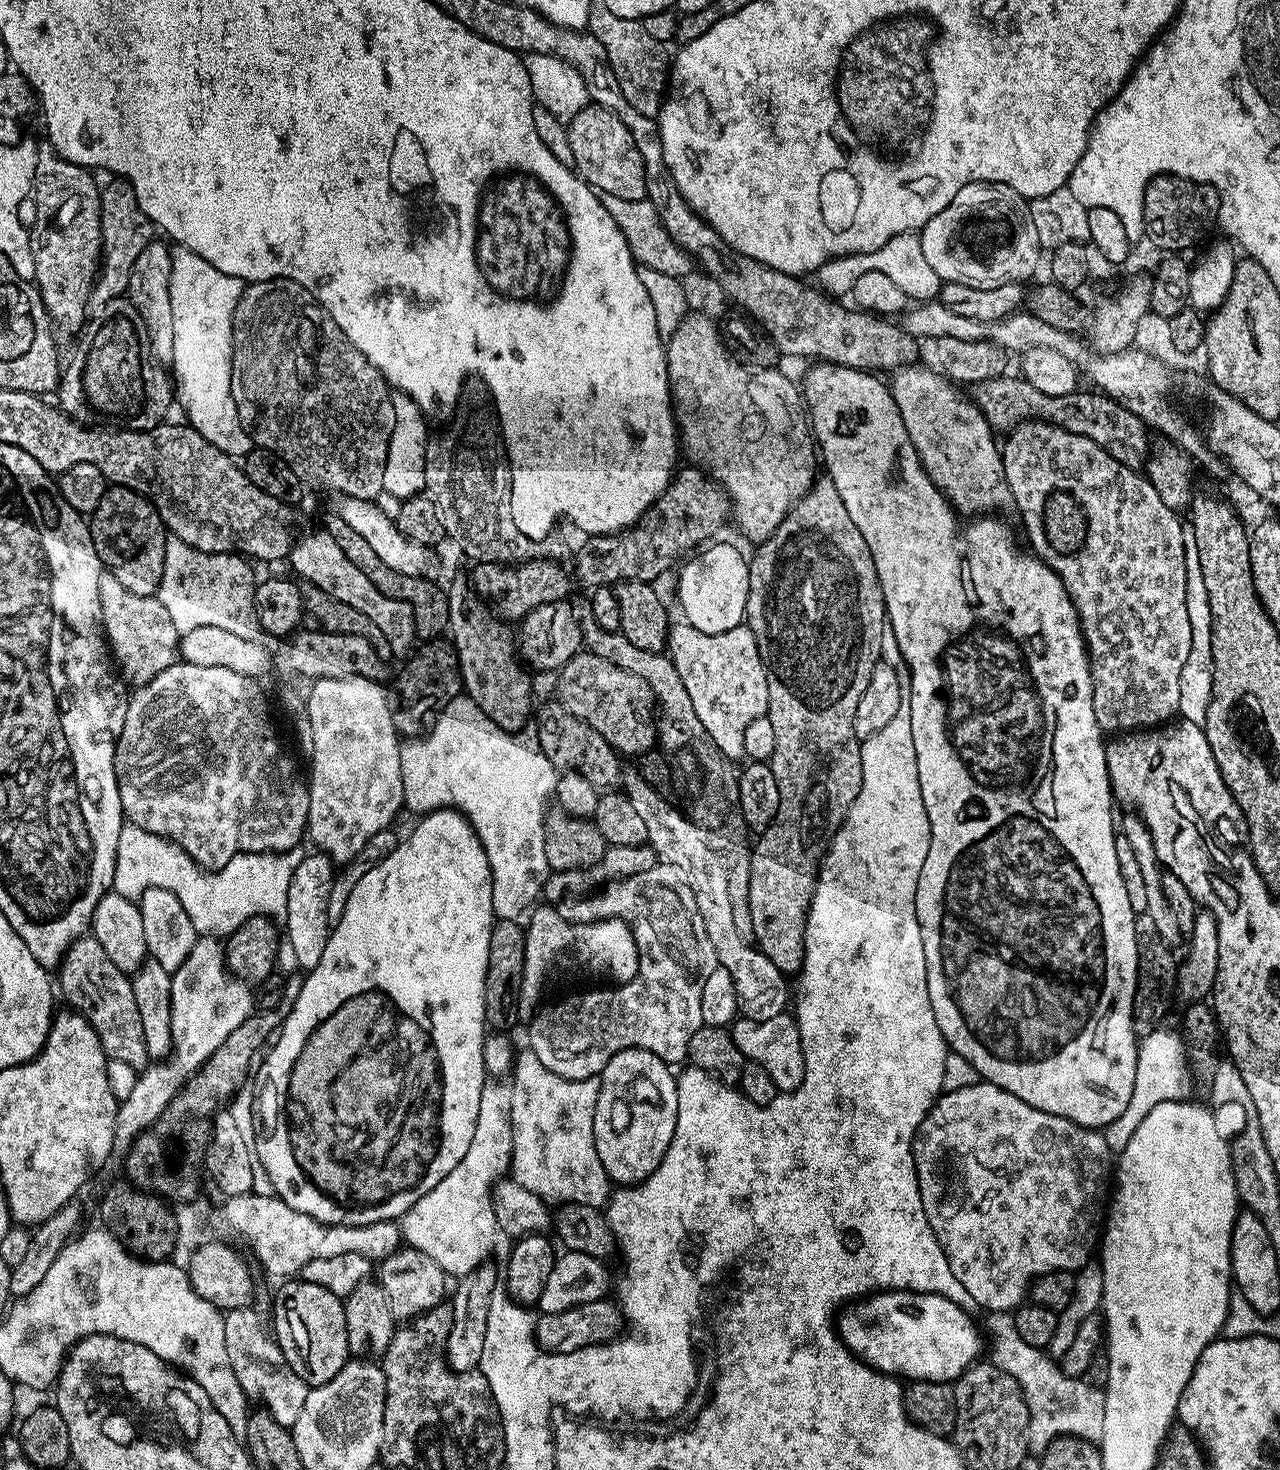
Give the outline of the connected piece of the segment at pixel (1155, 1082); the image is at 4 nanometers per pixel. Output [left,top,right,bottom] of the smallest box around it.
[1103,1026,1193,1154]

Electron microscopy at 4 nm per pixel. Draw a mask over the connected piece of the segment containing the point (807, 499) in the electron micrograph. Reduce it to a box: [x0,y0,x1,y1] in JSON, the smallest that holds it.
[744,483,886,974]

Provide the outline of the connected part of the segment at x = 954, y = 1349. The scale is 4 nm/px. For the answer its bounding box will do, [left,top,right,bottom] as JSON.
[838,1292,982,1382]

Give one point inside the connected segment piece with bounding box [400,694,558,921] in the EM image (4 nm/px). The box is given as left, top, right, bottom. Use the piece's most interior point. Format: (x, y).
(499, 780)

